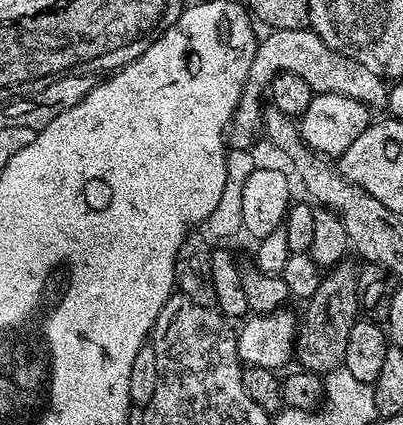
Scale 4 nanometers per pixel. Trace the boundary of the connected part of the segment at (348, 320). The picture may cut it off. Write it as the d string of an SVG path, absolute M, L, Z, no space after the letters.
M343 262L334 265L323 275L320 286L316 286L316 294L305 305L306 321L296 328L294 356L307 372L325 374L334 368L343 367L348 350L348 334L352 334L352 326L360 319L360 297L358 295L359 265Z

